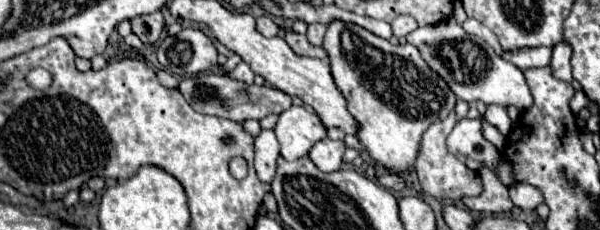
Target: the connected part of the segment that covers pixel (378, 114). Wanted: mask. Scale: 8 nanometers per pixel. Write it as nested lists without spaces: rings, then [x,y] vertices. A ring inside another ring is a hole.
[[[335,21],[327,25],[327,33],[323,37],[323,49],[329,53],[331,59],[331,73],[333,79],[347,99],[349,113],[359,121],[359,141],[365,145],[369,155],[381,163],[387,169],[393,169],[397,173],[407,173],[413,169],[413,161],[419,153],[421,135],[427,131],[429,125],[435,121],[445,119],[453,109],[457,97],[447,87],[447,83],[431,71],[431,67],[425,63],[425,59],[419,55],[419,49],[415,45],[393,45],[387,39],[381,39],[373,35],[371,31],[355,25],[355,23],[343,23]]]

